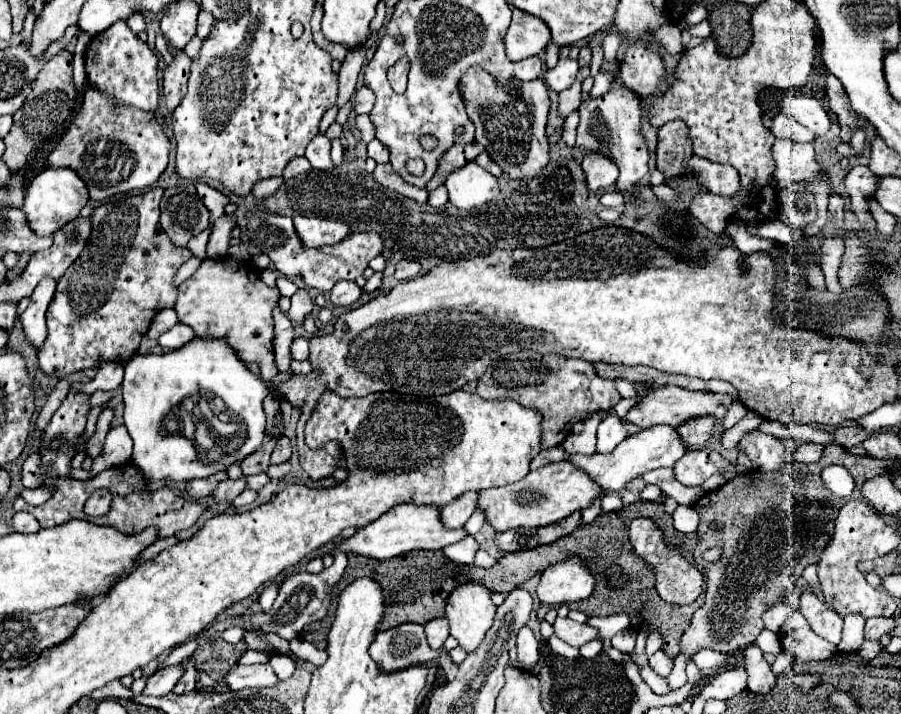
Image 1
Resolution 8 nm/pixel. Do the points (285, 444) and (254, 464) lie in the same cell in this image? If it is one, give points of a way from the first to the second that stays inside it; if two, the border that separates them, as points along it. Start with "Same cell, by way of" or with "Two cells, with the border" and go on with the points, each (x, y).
Two cells, with the border (270, 464), (271, 455), (273, 454), (275, 447), (277, 446), (277, 441), (282, 436)

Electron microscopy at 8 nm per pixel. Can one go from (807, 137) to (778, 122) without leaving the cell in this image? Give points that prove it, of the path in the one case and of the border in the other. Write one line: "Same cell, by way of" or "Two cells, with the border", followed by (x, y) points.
Same cell, by way of (793, 125)

